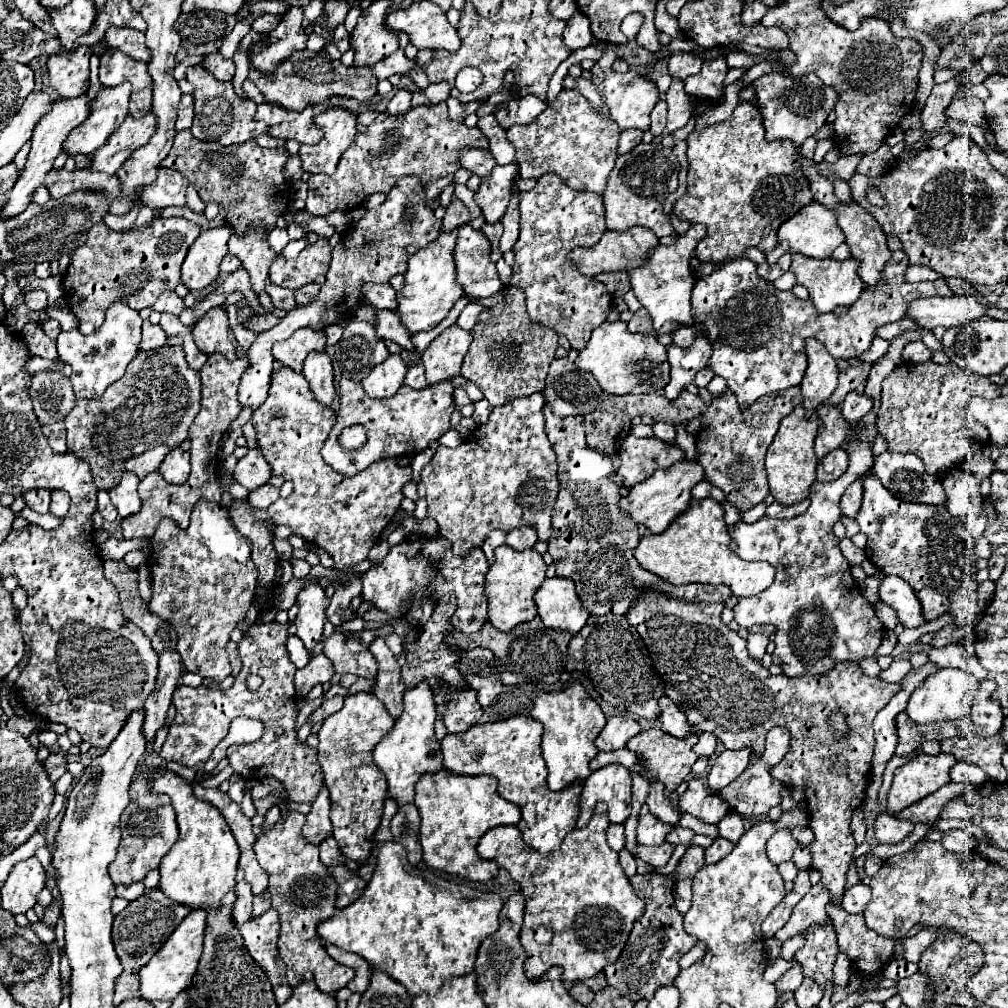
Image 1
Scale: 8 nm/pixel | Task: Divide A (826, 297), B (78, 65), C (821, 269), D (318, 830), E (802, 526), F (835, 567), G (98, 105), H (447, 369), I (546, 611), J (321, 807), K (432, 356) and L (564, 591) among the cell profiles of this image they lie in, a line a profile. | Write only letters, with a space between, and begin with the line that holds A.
A C
B
D J
E F
G
H K
I L

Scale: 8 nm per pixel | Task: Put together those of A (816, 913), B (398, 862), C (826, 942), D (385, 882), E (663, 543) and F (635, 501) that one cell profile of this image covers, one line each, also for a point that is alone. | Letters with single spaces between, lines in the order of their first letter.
A
B D
C
E
F

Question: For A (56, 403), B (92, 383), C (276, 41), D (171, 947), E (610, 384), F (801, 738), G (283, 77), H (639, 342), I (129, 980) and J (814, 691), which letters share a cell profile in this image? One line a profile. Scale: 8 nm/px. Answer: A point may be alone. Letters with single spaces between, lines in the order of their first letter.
A
B
C
D
E H
F J
G
I

